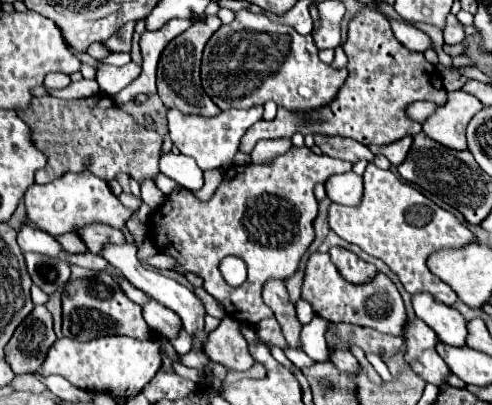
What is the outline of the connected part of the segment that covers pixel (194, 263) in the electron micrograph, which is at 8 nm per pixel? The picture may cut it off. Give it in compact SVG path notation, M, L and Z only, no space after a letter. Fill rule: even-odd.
M291 147L269 167L233 165L225 171L223 183L207 203L195 199L187 189L167 195L167 201L149 221L149 237L161 253L177 259L175 271L193 271L203 277L205 291L221 301L231 319L257 325L261 319L273 317L267 315L267 305L261 299L263 285L271 279L291 279L313 241L315 185L325 183L335 173L347 173L351 167L349 161L317 155L307 147ZM227 255L237 255L247 263L249 275L239 287L227 285L219 273L219 261Z

